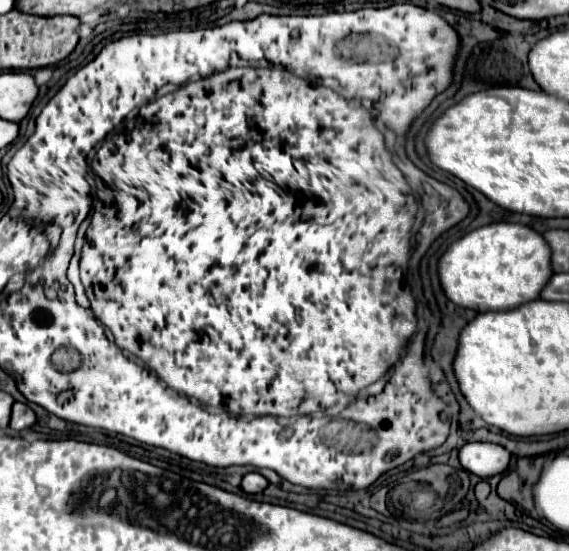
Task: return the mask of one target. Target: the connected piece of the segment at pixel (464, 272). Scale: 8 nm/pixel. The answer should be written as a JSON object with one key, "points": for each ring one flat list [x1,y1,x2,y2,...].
{"points":[[497,222,465,234,439,262,439,278,449,300,477,312,519,308,537,300,553,274,551,248,529,226]]}

